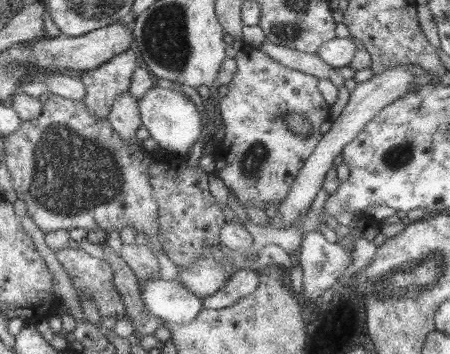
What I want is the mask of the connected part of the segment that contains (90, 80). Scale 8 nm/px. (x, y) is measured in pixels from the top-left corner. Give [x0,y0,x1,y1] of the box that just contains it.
[71,47,137,120]

